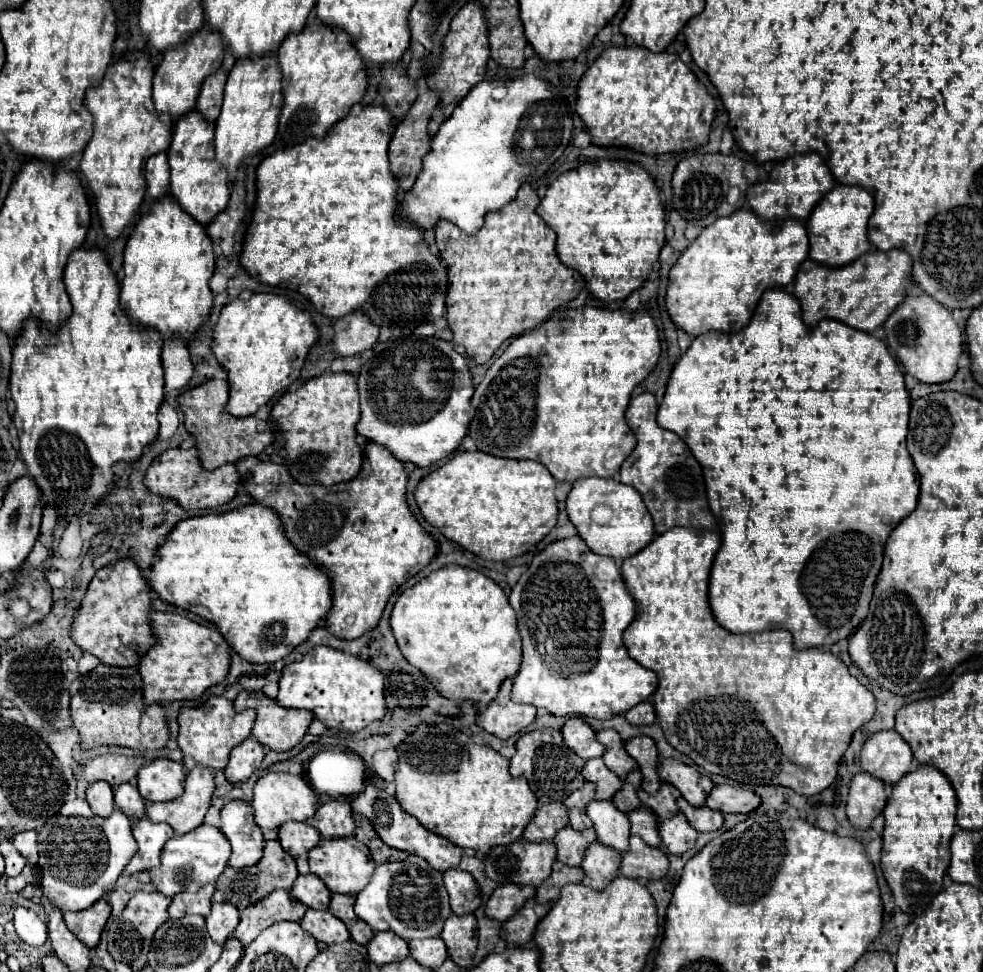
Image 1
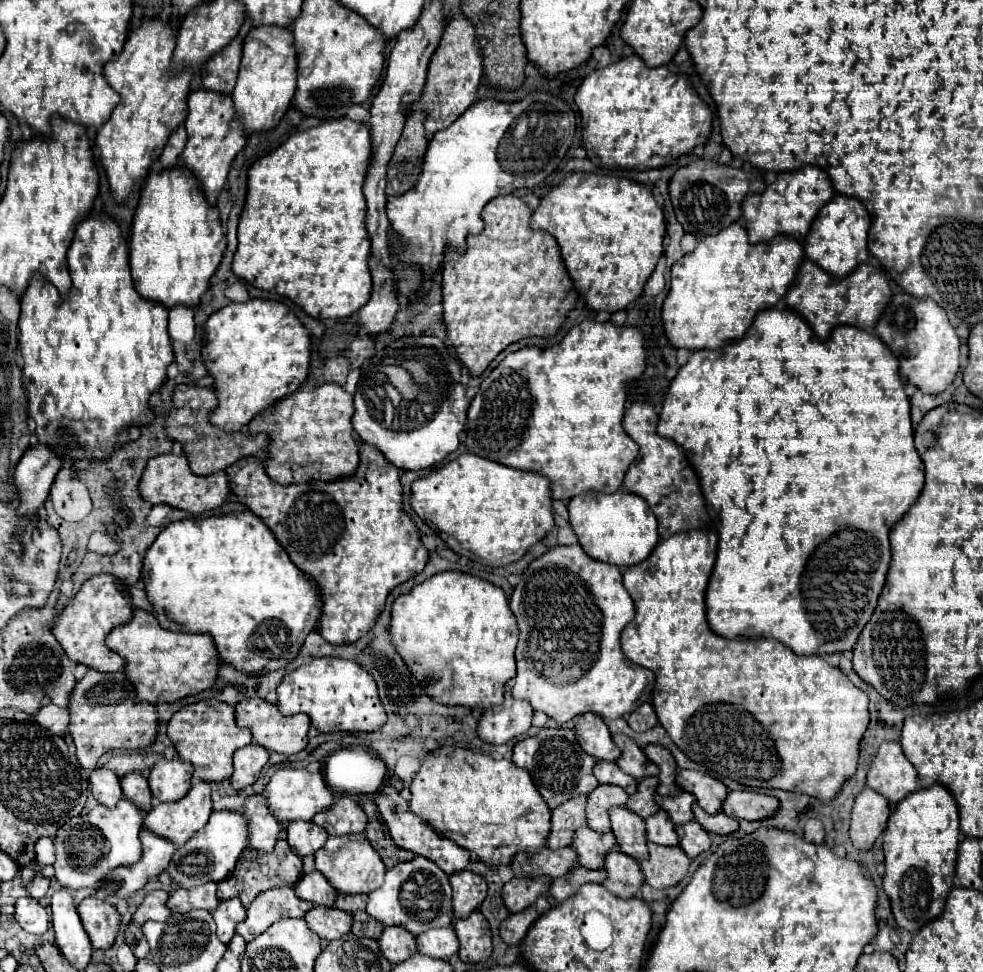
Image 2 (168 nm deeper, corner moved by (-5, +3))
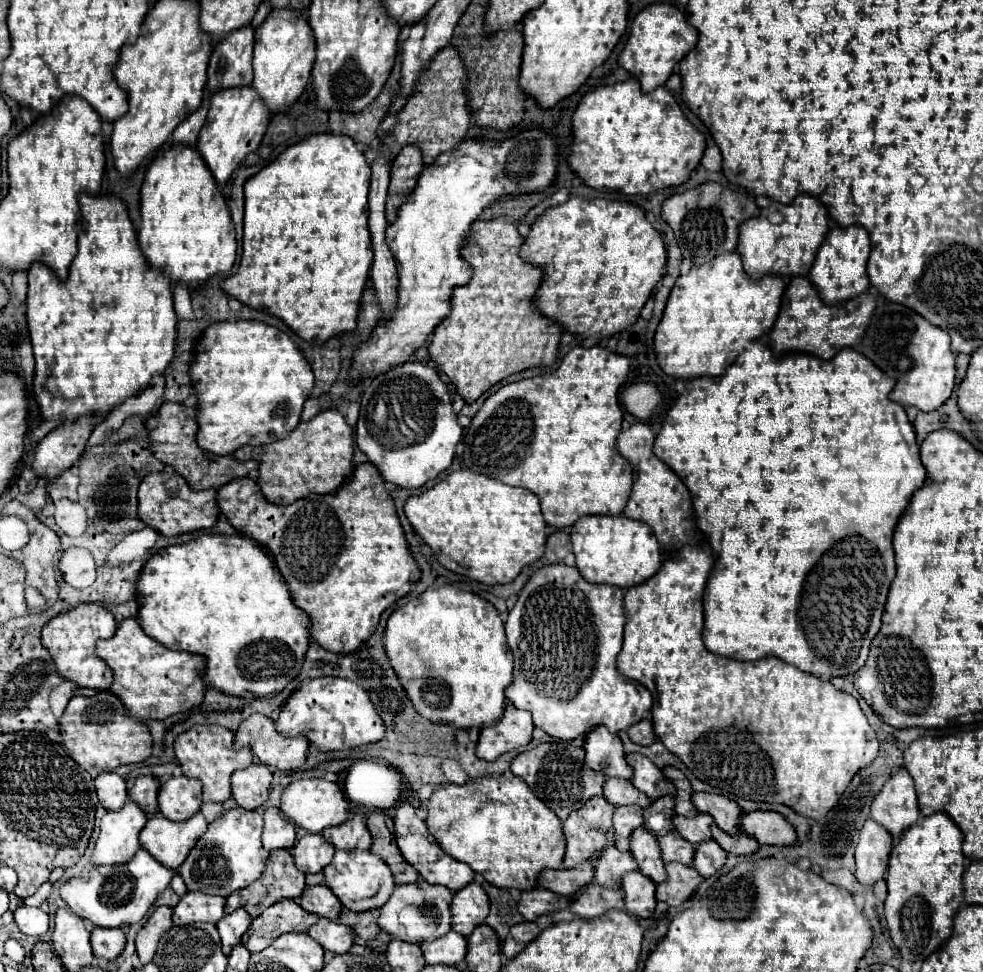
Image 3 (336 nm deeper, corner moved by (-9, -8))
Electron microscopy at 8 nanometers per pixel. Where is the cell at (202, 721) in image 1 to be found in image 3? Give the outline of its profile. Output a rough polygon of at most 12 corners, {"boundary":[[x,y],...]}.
{"boundary":[[194,725],[174,741],[202,801],[230,799],[232,773],[254,761],[220,725]]}

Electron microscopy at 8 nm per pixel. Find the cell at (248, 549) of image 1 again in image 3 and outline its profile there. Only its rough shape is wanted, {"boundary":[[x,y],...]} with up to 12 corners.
{"boundary":[[244,535],[152,555],[138,623],[266,699],[302,669],[308,619]]}

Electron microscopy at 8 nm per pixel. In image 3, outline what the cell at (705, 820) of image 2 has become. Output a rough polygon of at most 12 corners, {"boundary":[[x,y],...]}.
{"boundary":[[712,827],[714,841],[728,853],[752,855],[758,841],[746,833],[732,837]]}

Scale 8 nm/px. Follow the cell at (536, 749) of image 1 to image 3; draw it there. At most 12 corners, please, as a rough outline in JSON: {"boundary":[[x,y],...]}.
{"boundary":[[570,741],[542,743],[510,765],[560,821],[606,777]]}

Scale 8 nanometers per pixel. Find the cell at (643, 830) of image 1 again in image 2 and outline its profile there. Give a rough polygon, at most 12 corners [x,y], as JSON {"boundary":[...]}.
{"boundary":[[658,810],[646,818],[646,836],[662,846],[678,844],[674,822]]}

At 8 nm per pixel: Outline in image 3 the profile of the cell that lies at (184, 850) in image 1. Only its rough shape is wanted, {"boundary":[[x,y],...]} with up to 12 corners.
{"boundary":[[262,813],[214,819],[178,869],[228,897],[264,873]]}

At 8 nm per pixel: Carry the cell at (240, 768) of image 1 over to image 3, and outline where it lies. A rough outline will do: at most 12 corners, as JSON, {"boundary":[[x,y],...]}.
{"boundary":[[252,763],[232,775],[232,797],[244,809],[268,801],[272,771]]}

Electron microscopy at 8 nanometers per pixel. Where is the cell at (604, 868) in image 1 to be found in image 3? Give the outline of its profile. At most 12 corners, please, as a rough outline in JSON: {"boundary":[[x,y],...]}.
{"boundary":[[640,871],[626,873],[622,889],[626,909],[652,917],[656,883]]}

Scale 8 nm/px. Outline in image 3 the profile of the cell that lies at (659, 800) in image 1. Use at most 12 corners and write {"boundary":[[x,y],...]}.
{"boundary":[[706,813],[694,819],[676,815],[674,825],[694,845],[712,839],[714,819]]}

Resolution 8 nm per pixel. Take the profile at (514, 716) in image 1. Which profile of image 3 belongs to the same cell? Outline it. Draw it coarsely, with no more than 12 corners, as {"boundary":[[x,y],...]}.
{"boundary":[[508,703],[480,731],[476,755],[496,761],[532,741],[532,715]]}

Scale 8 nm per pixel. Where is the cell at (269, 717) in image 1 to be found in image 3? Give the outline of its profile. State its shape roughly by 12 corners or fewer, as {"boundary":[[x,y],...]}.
{"boundary":[[250,715],[234,749],[250,747],[260,763],[302,767],[306,737],[282,737],[266,715]]}

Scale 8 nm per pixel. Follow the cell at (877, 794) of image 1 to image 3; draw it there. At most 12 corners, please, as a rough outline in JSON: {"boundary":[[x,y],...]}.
{"boundary":[[868,819],[856,845],[856,879],[874,885],[888,869],[892,837]]}

